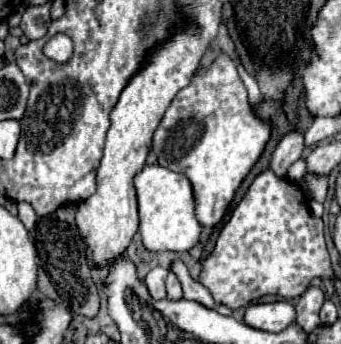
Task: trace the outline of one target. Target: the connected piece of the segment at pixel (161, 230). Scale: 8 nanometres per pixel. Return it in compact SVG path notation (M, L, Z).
M155 164L143 168L135 176L135 188L139 198L139 232L143 238L143 246L147 250L187 252L199 242L203 226L195 216L195 196L187 176Z

